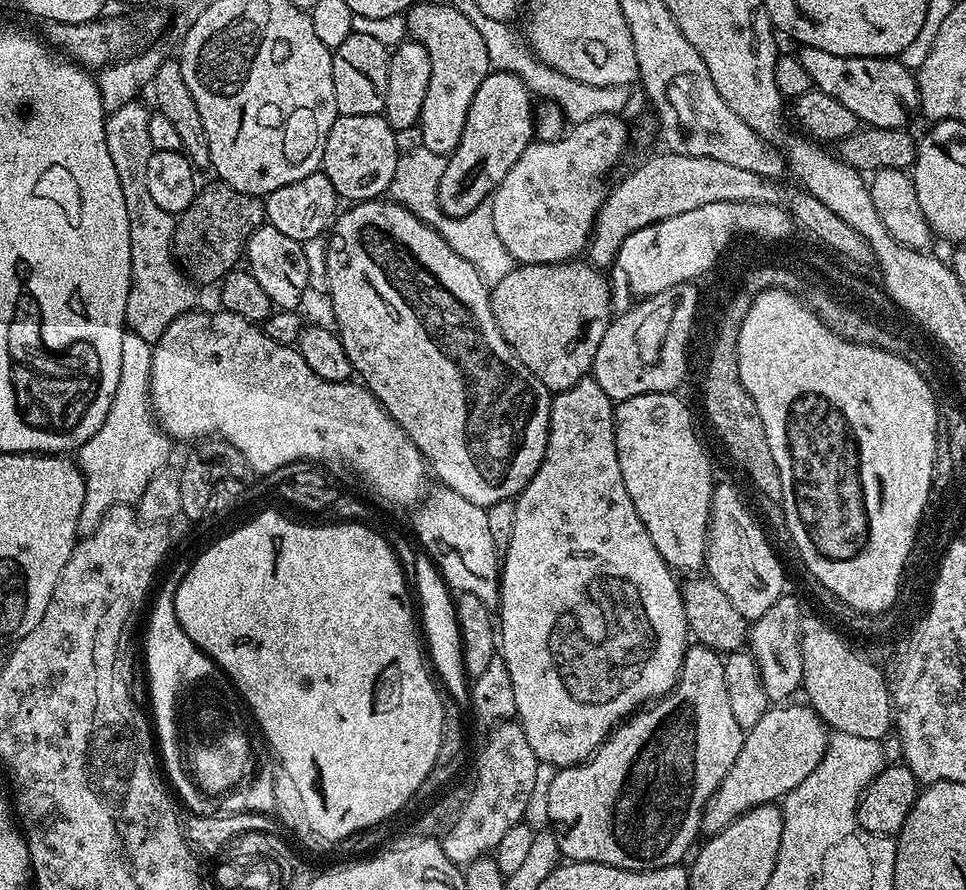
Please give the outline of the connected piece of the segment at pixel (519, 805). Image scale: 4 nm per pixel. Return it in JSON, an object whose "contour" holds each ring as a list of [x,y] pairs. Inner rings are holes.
{"contour":[[[500,722],[488,736],[488,741],[480,748],[480,757],[476,760],[476,789],[467,793],[464,809],[454,822],[454,826],[442,838],[444,853],[450,862],[461,866],[473,864],[480,856],[495,853],[498,842],[502,842],[506,830],[521,823],[529,805],[530,794],[534,789],[535,768],[538,763],[534,750],[530,750],[530,742],[526,742],[526,734],[519,722]]]}

